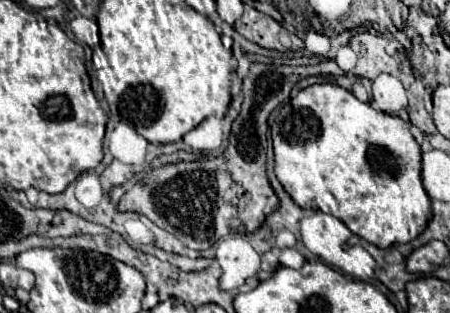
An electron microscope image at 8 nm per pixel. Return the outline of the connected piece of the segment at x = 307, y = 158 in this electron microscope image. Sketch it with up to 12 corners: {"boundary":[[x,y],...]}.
{"boundary":[[314,84],[272,124],[304,210],[366,242],[430,220],[410,124]]}

